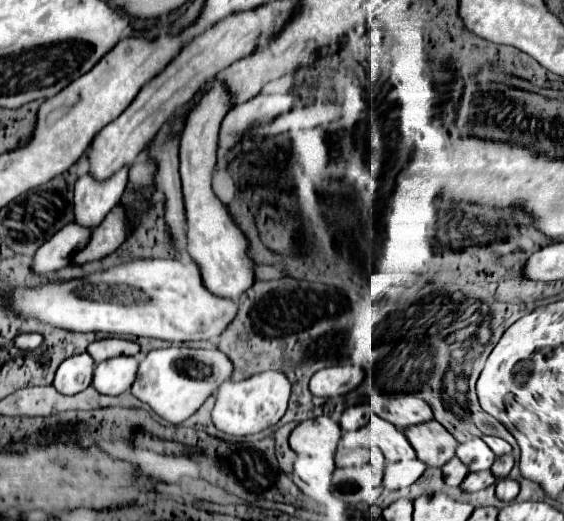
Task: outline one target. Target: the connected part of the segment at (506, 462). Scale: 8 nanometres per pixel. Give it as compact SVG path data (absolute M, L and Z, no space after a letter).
M503 455L503 457L497 457L495 459L491 471L495 473L497 479L505 479L509 475L509 471L513 469L513 465L515 465L515 459L511 455Z

